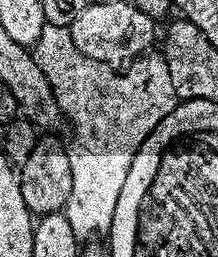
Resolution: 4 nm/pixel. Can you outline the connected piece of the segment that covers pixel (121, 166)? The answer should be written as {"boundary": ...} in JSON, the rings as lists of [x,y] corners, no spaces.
{"boundary":[[[45,25],[42,36],[38,36],[34,47],[36,63],[54,92],[59,113],[63,117],[65,114],[72,125],[72,143],[66,146],[72,187],[62,213],[77,240],[91,239],[98,230],[104,232],[111,226],[122,184],[126,184],[126,172],[138,148],[178,105],[174,84],[170,84],[170,68],[166,68],[163,56],[152,53],[129,61],[124,68],[128,70],[117,72],[105,63],[82,56],[74,48],[66,26]]]}

